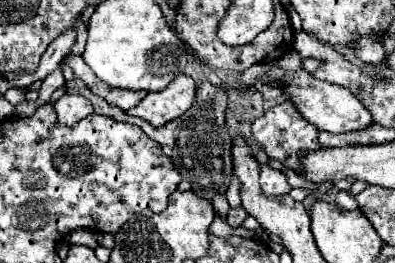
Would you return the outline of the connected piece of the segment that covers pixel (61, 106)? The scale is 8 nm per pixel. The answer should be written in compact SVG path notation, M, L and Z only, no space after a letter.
M64 94L60 100L52 102L54 112L58 116L58 124L74 126L82 118L86 118L92 112L92 104L76 94Z

